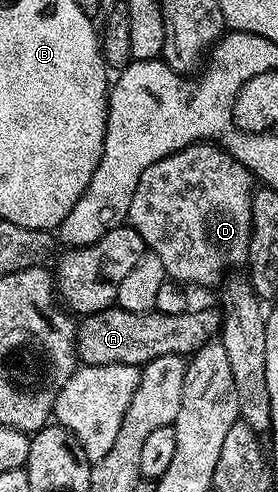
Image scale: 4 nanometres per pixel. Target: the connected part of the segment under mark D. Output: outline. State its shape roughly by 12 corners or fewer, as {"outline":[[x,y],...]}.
{"outline":[[210,142],[141,174],[127,220],[172,281],[246,265],[251,171]]}

